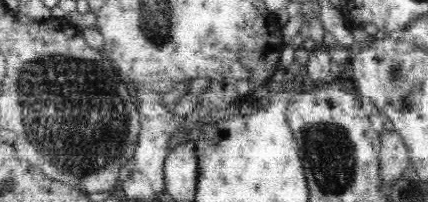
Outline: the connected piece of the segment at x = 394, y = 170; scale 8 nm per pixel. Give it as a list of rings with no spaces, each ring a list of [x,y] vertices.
[[[384,131],[380,134],[380,140],[380,179],[384,185],[388,186],[402,176],[411,162],[406,144],[398,132]]]

